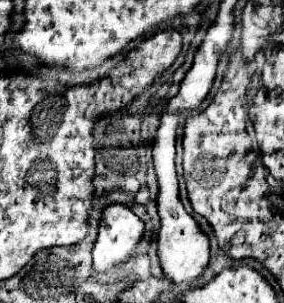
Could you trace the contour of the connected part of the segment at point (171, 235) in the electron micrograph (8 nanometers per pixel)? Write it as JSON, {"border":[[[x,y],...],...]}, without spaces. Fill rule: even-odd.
{"border":[[[169,111],[161,115],[159,129],[153,137],[153,165],[155,175],[159,183],[159,195],[157,195],[157,213],[159,213],[159,229],[157,229],[157,257],[161,263],[163,273],[167,279],[175,283],[191,283],[197,279],[207,263],[209,263],[209,239],[199,229],[195,219],[185,211],[183,203],[179,201],[179,183],[175,173],[175,131],[177,131],[177,117],[179,111]]]}

